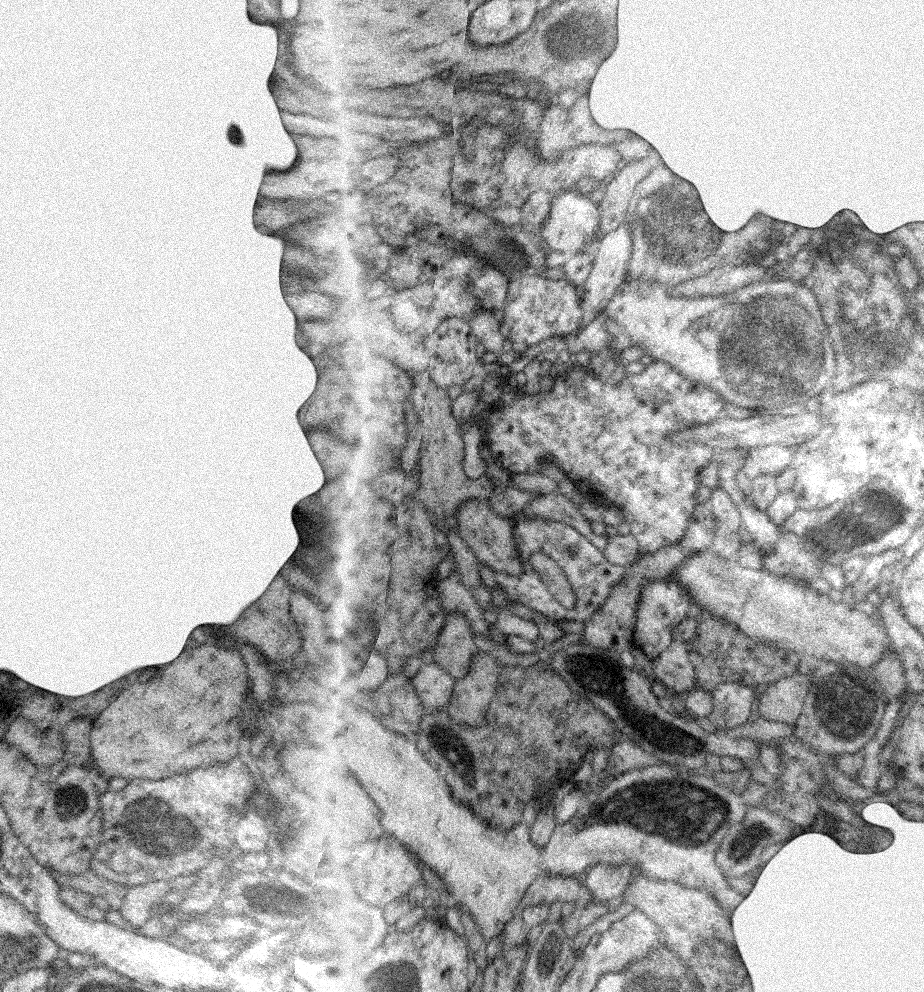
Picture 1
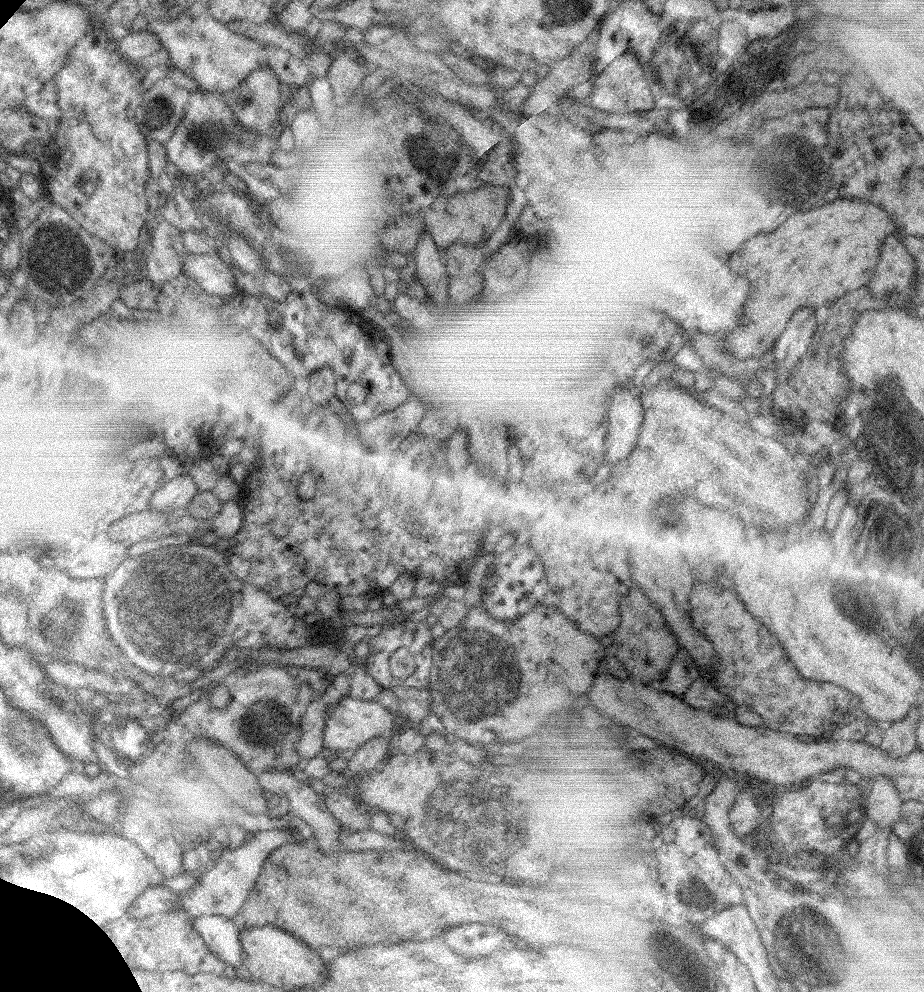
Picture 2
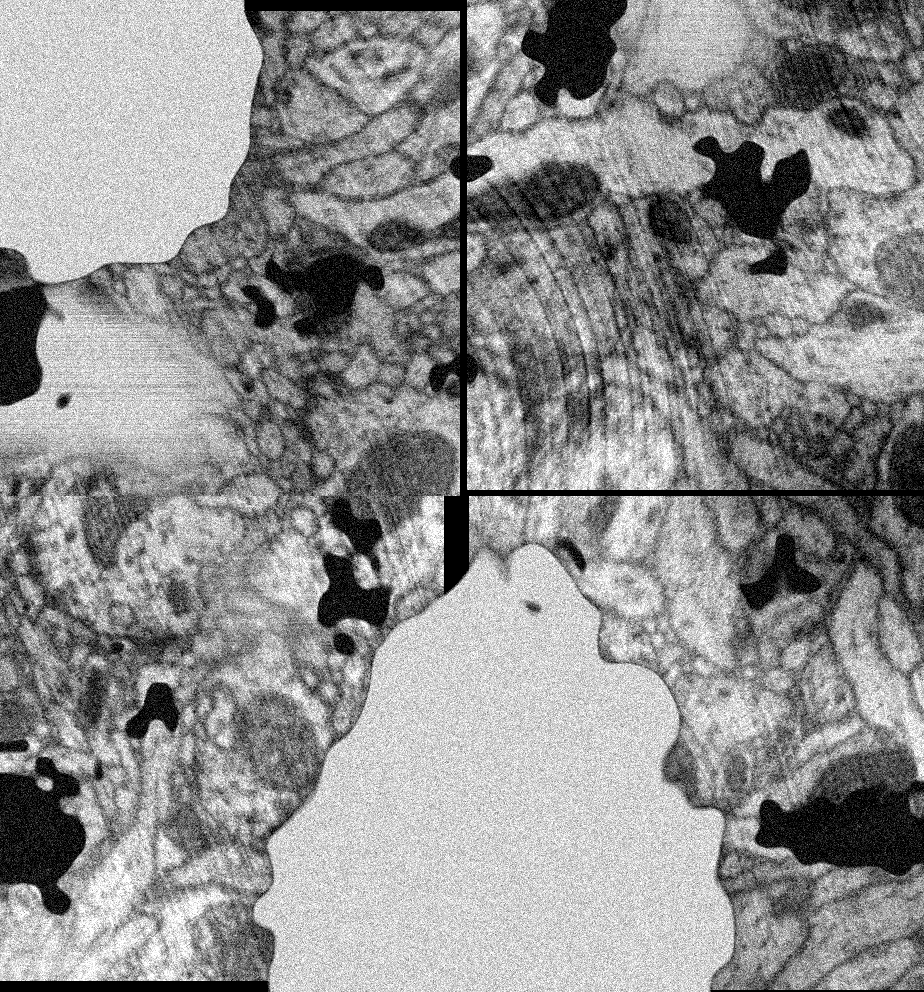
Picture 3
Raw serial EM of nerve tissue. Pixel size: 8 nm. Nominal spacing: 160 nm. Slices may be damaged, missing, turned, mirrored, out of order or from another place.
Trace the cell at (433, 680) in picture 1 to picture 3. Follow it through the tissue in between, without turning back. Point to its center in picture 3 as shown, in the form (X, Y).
(401, 287)

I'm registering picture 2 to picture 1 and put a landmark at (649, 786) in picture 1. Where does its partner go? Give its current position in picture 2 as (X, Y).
(232, 160)

